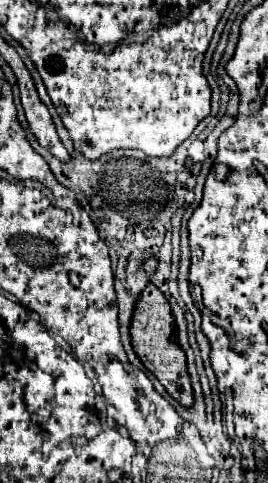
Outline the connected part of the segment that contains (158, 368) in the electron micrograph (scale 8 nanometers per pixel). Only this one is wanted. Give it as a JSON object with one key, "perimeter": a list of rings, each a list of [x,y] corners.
{"perimeter":[[[154,284],[146,286],[146,290],[140,296],[140,304],[136,304],[130,334],[132,334],[132,348],[136,356],[142,360],[142,364],[160,380],[160,384],[166,388],[166,392],[174,400],[178,400],[184,408],[190,408],[194,404],[194,392],[192,392],[190,374],[186,368],[186,354],[178,344],[176,320],[172,316],[170,304],[166,296]]]}

